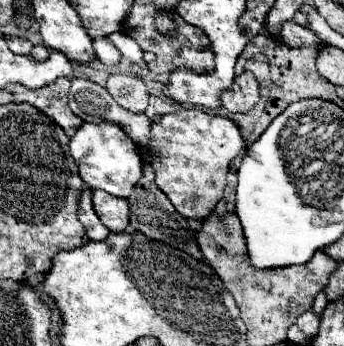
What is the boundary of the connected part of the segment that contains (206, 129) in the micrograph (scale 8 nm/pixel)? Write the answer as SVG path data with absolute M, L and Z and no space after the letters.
M185 107L161 115L151 125L149 141L149 161L153 161L155 183L183 217L203 219L219 203L229 165L243 147L245 139L241 127L227 117Z

